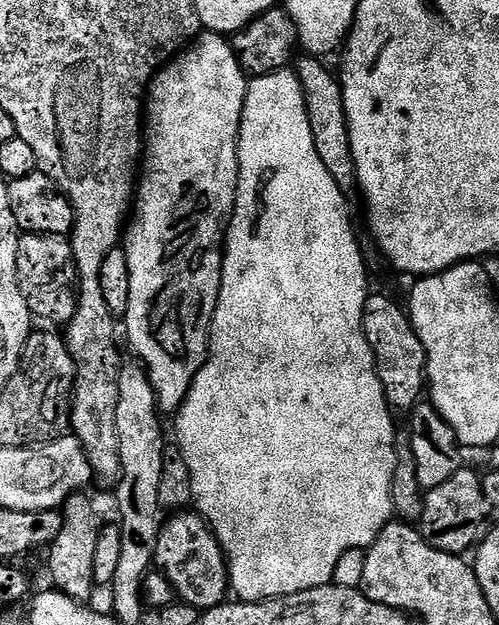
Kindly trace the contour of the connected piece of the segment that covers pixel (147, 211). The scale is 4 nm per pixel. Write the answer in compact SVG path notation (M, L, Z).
M202 31L196 40L168 61L153 77L147 89L147 99L143 104L143 163L139 168L139 183L135 188L135 203L131 208L131 219L123 236L127 266L131 266L131 302L127 306L127 314L123 317L123 336L124 339L125 336L129 339L130 346L137 351L136 359L149 373L149 381L157 395L157 406L162 413L176 414L181 409L199 370L209 357L209 331L219 302L221 263L225 257L225 234L229 230L237 201L239 182L237 139L241 136L241 115L245 105L246 87L247 77L235 58L232 43L220 32Z

